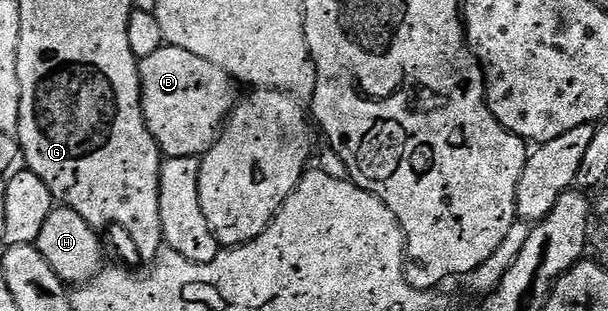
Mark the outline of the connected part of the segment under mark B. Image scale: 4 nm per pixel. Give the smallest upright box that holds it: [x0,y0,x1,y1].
[139,45,237,158]

